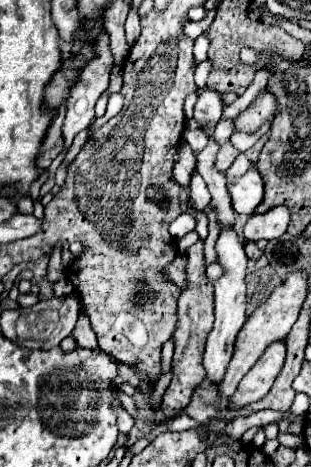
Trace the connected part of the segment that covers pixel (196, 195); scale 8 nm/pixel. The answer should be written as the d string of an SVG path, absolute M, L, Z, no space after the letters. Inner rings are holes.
M193 173L193 181L191 181L191 199L195 203L195 209L199 209L199 211L207 209L209 201L211 201L207 185L205 185L203 177L197 175L197 173Z

